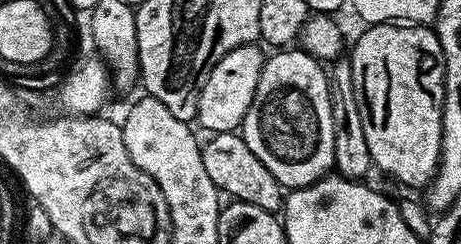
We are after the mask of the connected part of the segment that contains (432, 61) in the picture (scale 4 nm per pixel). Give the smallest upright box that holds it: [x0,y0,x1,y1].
[348,23,445,190]

